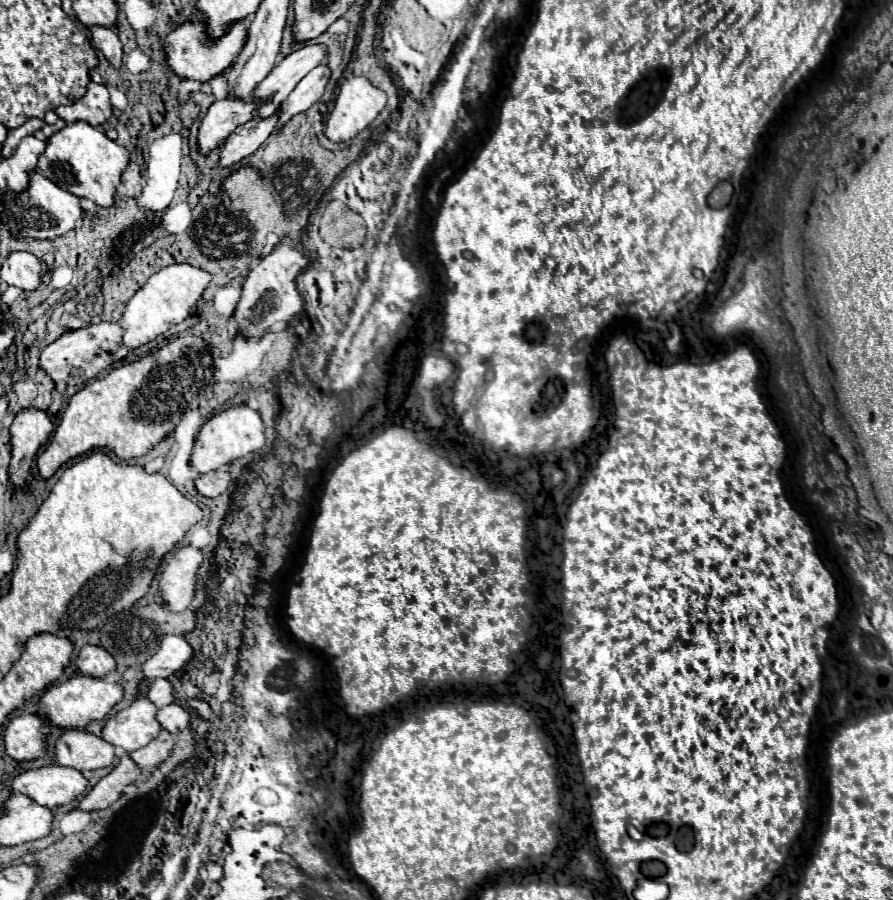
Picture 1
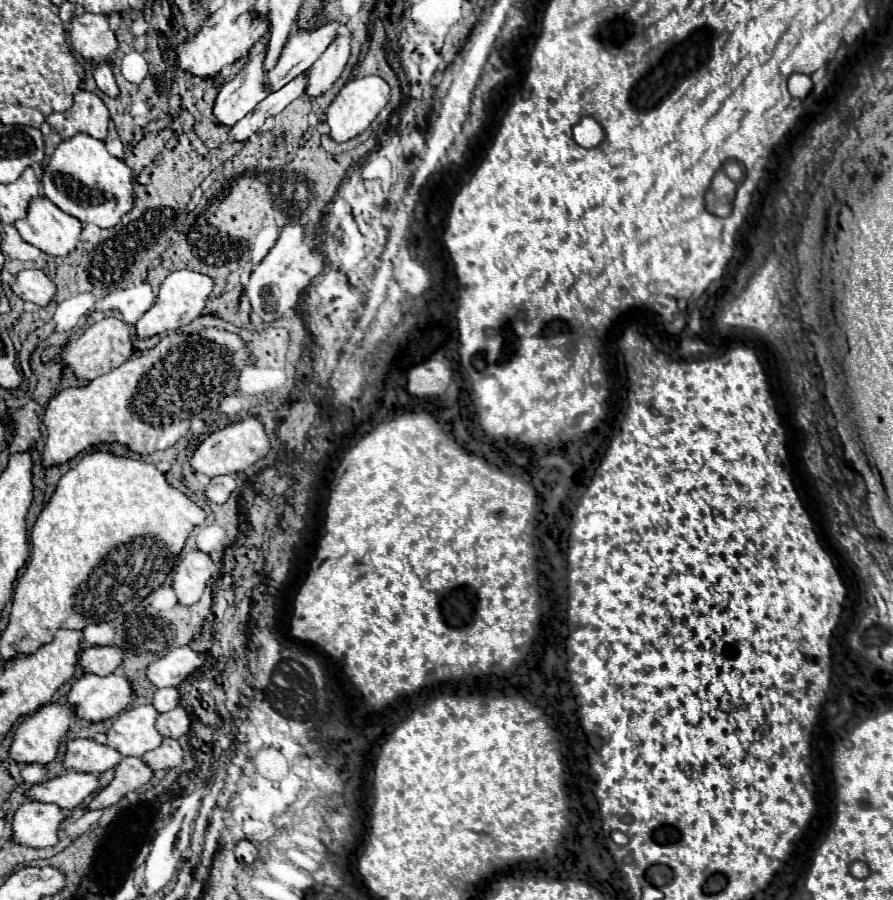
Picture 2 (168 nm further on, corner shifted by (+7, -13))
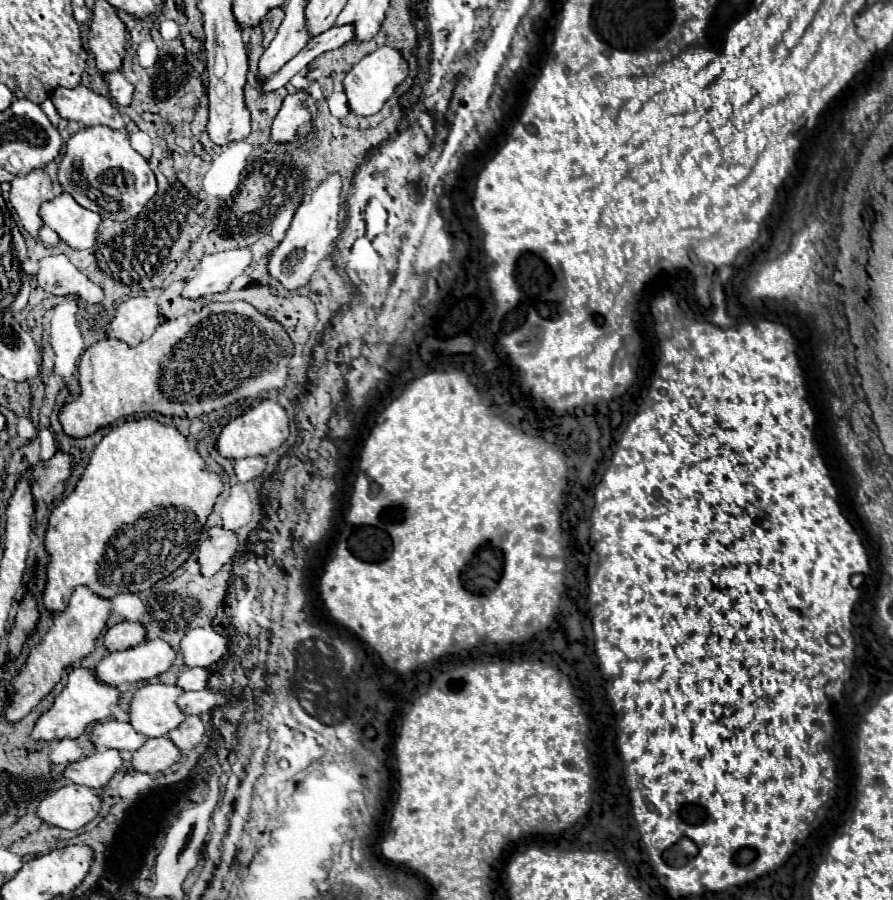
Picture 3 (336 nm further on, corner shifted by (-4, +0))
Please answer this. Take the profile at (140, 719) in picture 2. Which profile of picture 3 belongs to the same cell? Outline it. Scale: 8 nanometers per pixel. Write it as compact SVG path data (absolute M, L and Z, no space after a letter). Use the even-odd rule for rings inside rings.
M147 683L135 691L129 703L129 723L145 737L163 737L185 719L177 707L177 697L183 691L177 685Z

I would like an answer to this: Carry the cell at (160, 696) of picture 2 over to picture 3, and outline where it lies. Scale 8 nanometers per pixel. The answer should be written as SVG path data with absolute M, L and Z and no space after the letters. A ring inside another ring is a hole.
M195 667L195 669L185 669L185 671L181 671L181 675L179 675L179 679L177 679L177 687L181 687L183 691L205 689L205 687L207 687L207 669Z

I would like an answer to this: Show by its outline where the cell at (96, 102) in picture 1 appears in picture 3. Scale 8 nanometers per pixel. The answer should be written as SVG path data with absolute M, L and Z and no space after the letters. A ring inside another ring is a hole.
M79 85L75 89L55 89L55 93L51 93L51 101L63 119L77 121L85 127L93 125L107 125L111 129L125 127L123 115L109 101L109 97L89 87Z

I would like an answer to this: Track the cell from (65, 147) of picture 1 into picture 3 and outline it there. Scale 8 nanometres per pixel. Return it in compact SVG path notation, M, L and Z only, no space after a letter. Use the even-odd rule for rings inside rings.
M97 125L97 127L85 127L79 129L75 135L71 135L71 139L65 145L65 155L59 161L59 183L61 187L85 209L91 209L95 213L99 213L101 217L109 217L113 221L127 221L131 217L135 217L145 203L155 195L157 191L157 181L153 171L149 169L149 163L145 157L141 157L131 145L129 139L121 133L115 131L111 127L105 125Z

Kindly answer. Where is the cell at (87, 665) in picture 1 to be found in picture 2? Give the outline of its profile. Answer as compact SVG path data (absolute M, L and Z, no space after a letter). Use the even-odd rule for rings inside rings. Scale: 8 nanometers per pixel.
M92 646L82 650L80 664L84 672L108 676L120 668L120 662L124 660L124 650L118 646Z

